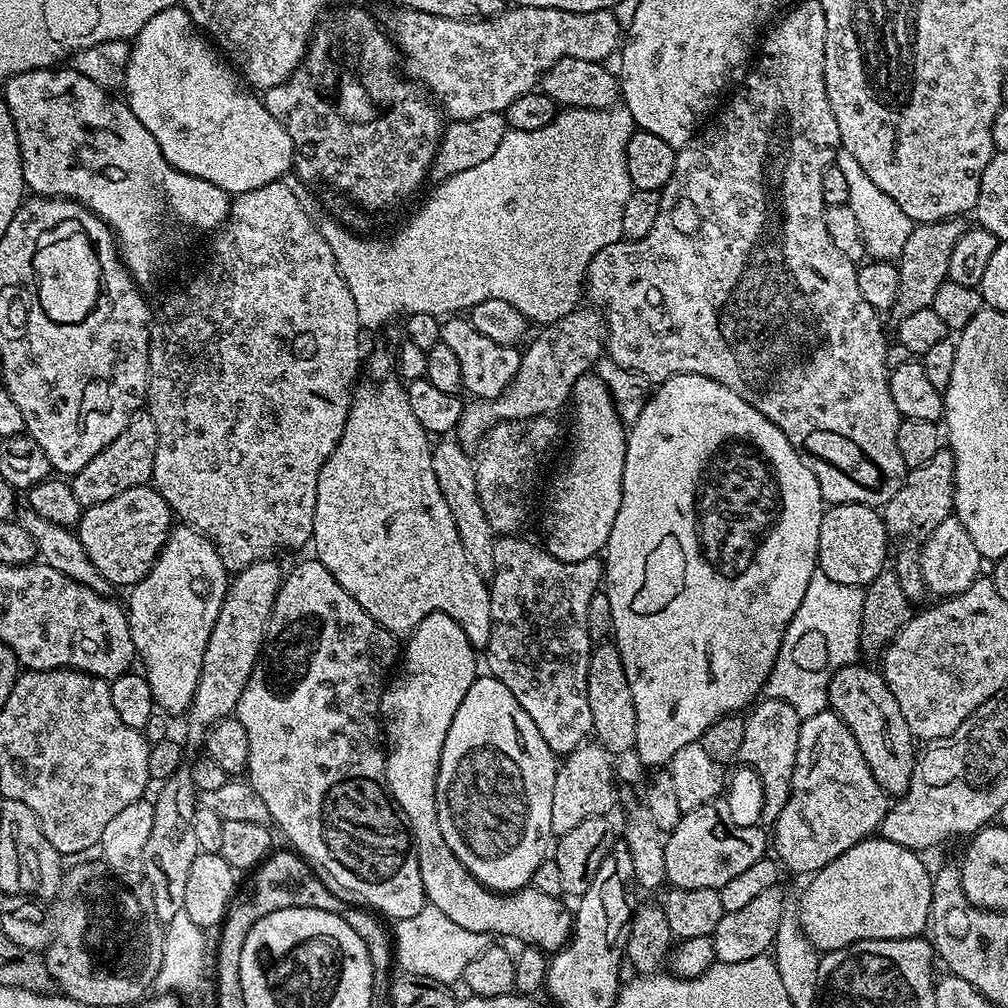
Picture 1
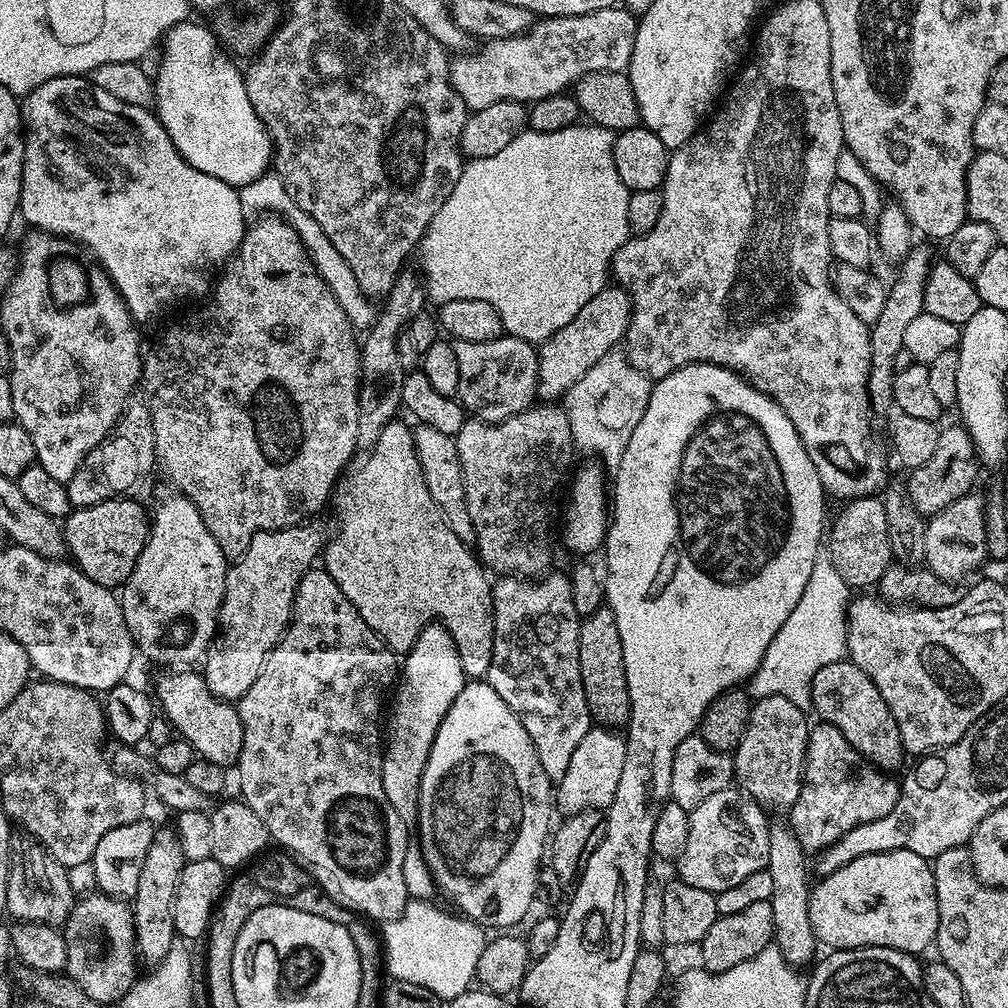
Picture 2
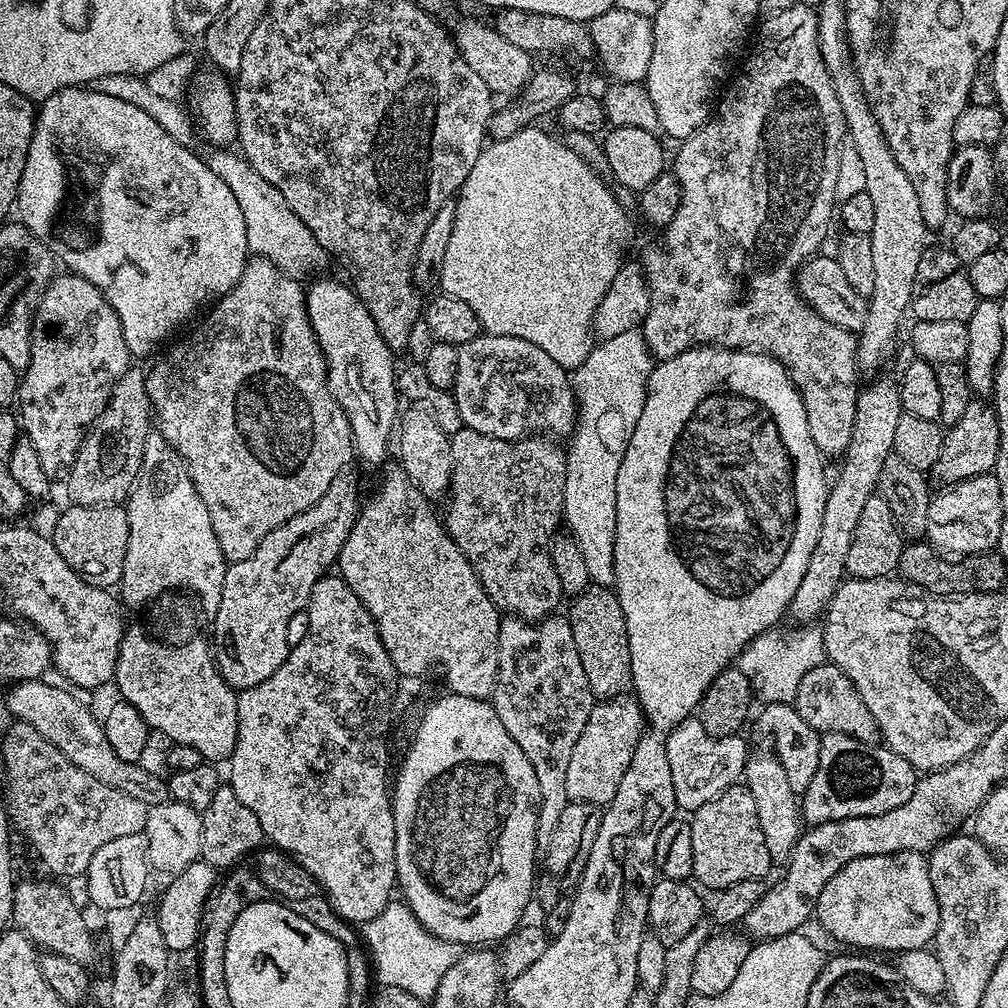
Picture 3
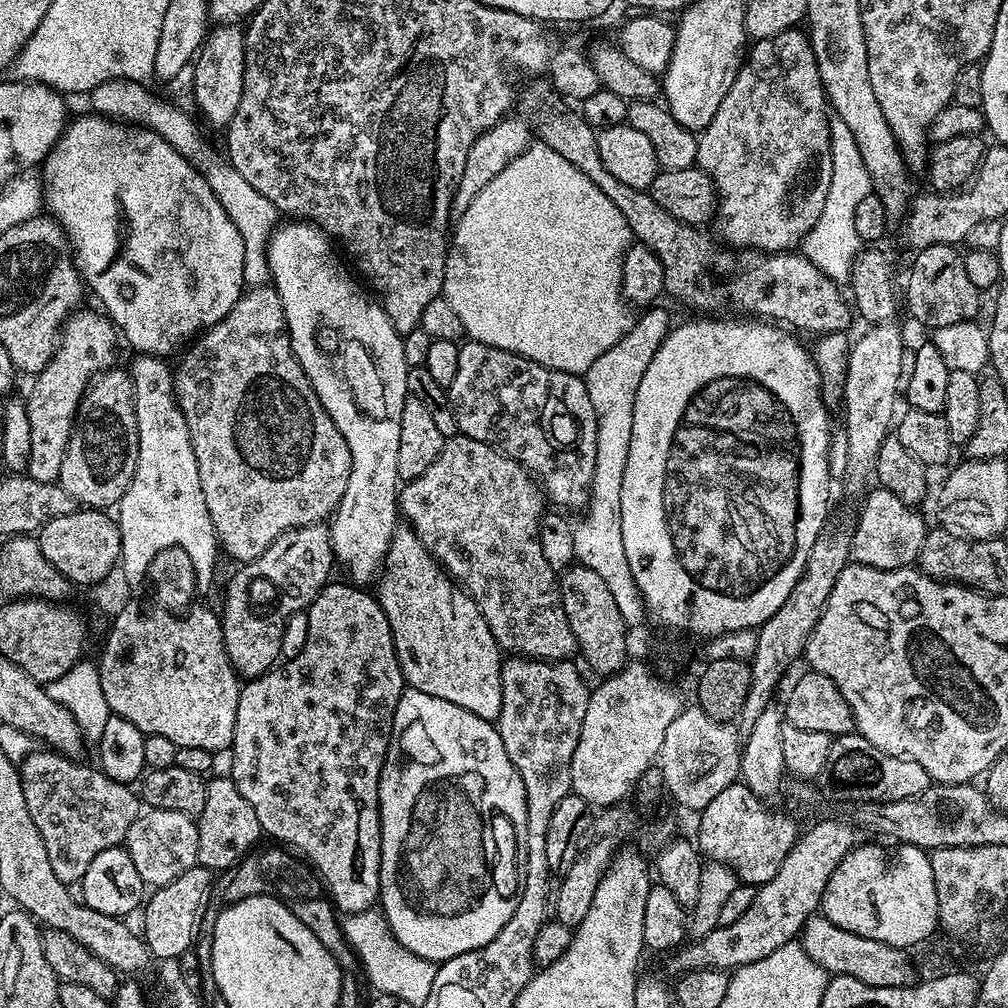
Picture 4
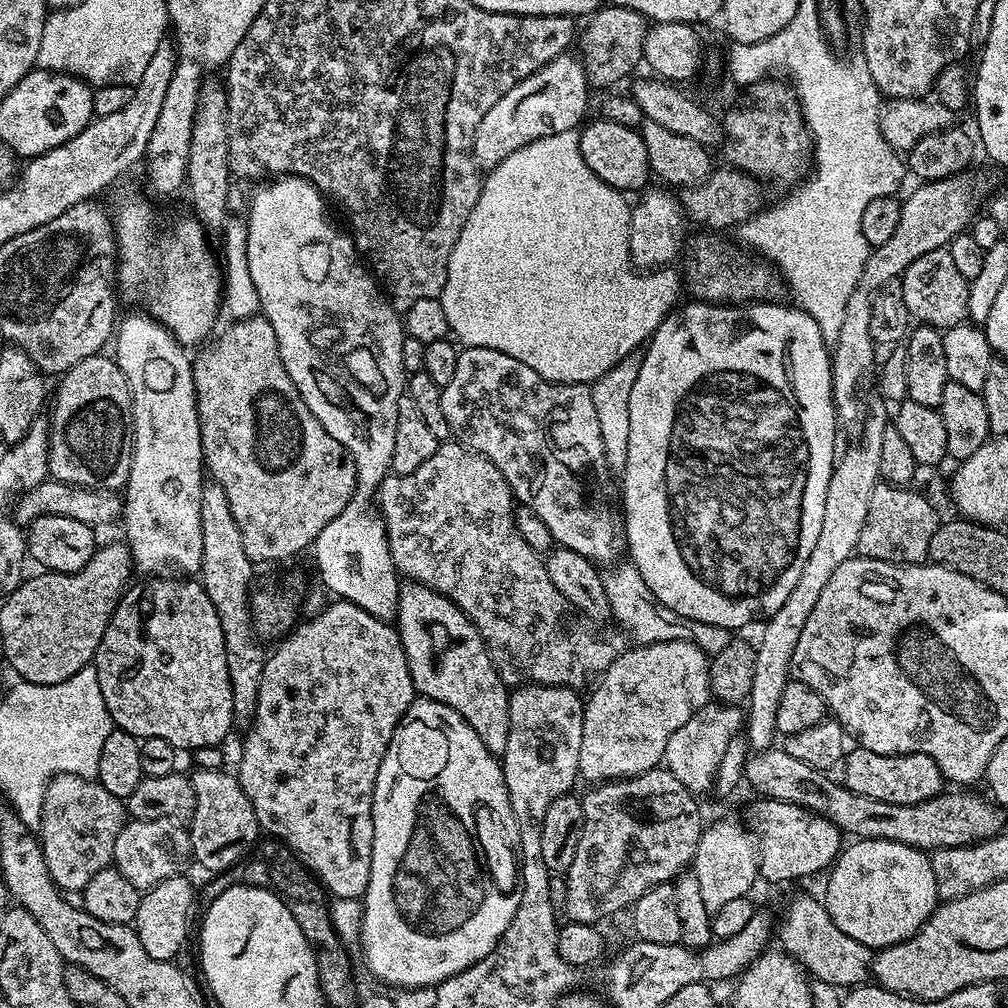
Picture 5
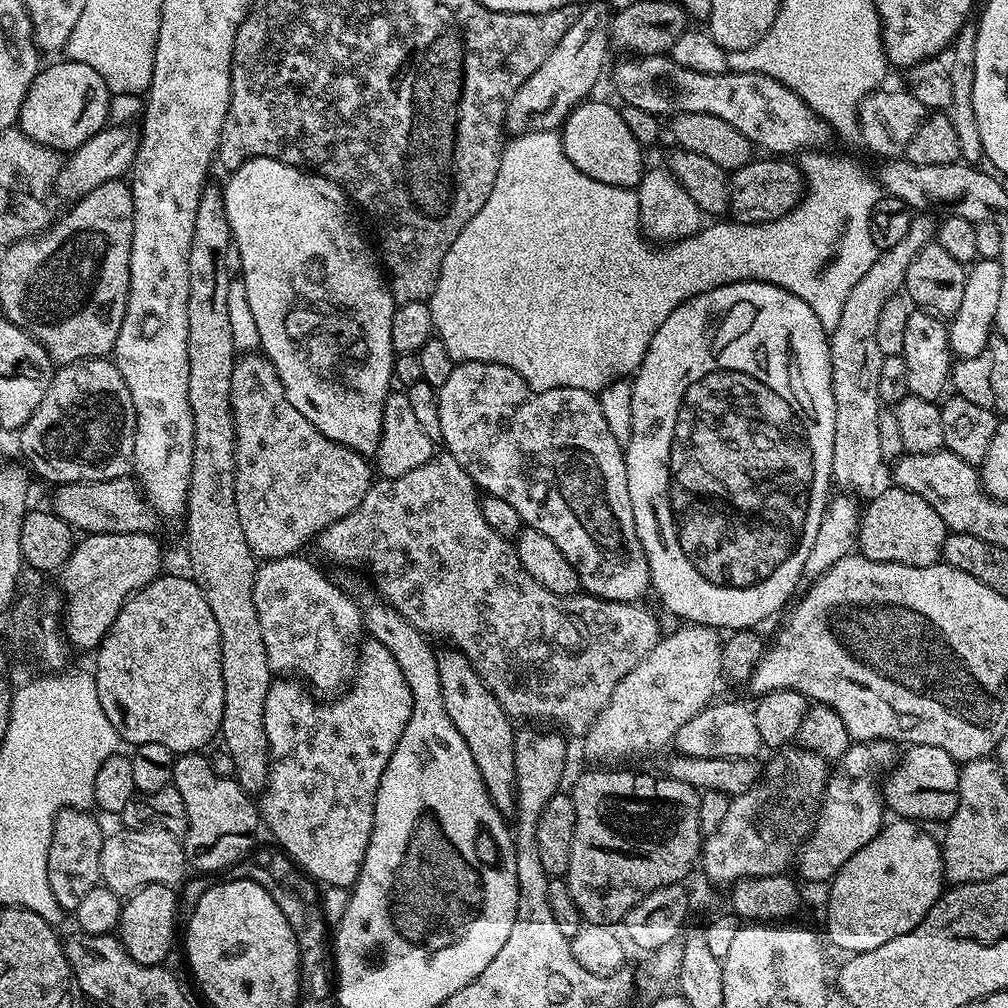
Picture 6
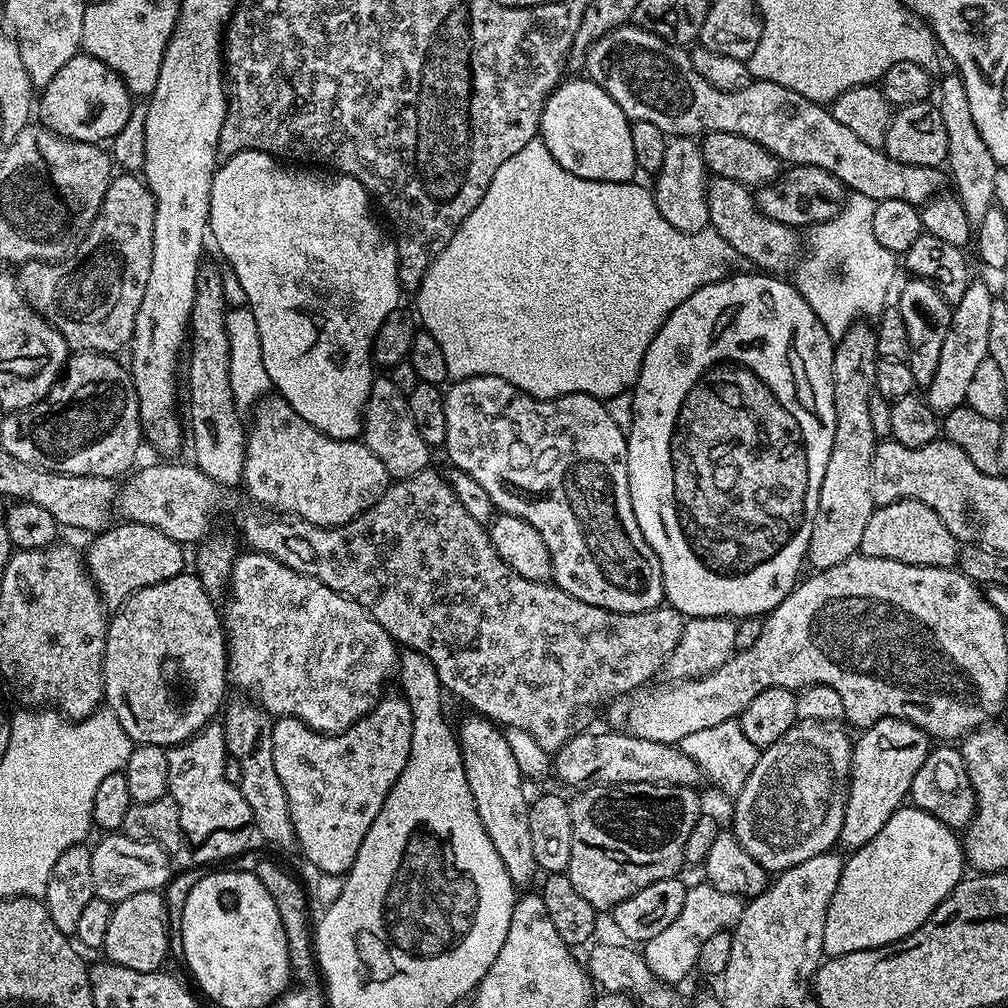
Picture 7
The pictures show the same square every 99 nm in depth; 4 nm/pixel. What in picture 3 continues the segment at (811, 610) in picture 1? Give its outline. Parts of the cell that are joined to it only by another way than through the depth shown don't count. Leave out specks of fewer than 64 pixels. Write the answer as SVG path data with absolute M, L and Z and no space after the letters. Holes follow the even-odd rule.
M796 626L793 632L779 636L776 630L756 636L741 650L738 667L749 678L755 699L764 704L792 704L798 694L798 682L814 666L825 663L824 634L816 626Z

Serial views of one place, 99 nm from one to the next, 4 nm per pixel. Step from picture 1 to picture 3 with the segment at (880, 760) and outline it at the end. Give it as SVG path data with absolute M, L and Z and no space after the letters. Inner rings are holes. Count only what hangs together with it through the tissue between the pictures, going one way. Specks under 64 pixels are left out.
M825 662L814 666L798 682L798 694L794 701L794 707L798 714L802 714L802 719L821 734L825 732L837 732L846 734L850 738L858 738L863 744L871 745L872 739L877 739L878 729L874 722L874 714L870 714L866 702L858 694L854 682L838 670L838 666L831 662Z

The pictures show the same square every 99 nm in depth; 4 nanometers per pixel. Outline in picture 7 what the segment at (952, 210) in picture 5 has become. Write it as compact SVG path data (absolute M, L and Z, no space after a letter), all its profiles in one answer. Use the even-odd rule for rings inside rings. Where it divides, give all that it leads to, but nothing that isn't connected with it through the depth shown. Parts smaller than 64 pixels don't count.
M864 322L857 323L855 326L849 328L847 334L844 335L840 339L840 341L835 345L833 354L832 354L832 381L834 382L834 414L836 415L836 425L834 426L834 446L830 450L830 462L826 462L826 474L822 474L822 490L818 494L818 514L814 518L814 530L810 534L810 546L808 547L808 555L806 557L807 563L809 565L813 564L811 567L816 570L823 570L825 568L830 568L832 566L838 566L838 562L846 562L846 558L850 558L851 556L857 555L860 550L860 543L862 542L862 533L866 530L866 522L870 522L870 514L872 513L872 509L874 507L872 503L872 463L874 462L874 450L876 449L878 438L874 434L874 425L870 423L870 398L872 397L873 392L876 391L876 362L877 362L877 355L876 355L876 329L875 327L869 326L867 328L864 325Z

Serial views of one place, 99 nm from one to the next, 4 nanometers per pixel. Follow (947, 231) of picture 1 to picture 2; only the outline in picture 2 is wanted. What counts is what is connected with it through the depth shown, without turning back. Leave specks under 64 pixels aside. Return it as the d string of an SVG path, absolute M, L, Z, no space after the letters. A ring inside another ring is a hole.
M917 243L904 259L899 263L900 270L896 274L896 281L888 288L886 306L882 306L882 314L870 325L870 374L868 375L868 402L871 411L877 417L884 416L893 411L894 405L894 378L898 371L896 359L904 352L906 342L906 329L908 323L924 311L924 291L928 275L934 263L932 252L927 243Z

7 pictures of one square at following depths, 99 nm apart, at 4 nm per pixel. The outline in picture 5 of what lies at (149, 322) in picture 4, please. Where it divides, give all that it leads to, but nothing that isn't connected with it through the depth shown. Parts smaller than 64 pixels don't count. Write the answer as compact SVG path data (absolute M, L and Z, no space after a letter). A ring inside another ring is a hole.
M124 200L117 206L116 212L114 208L114 227L118 249L118 267L114 272L114 280L119 288L119 299L128 304L148 304L147 315L157 320L185 349L192 350L203 345L213 335L212 327L216 319L222 316L224 290L222 268L217 253L215 256L208 245L209 233L204 225L195 218L180 220L157 244L152 244L156 240L156 228L152 225L151 206L144 200Z

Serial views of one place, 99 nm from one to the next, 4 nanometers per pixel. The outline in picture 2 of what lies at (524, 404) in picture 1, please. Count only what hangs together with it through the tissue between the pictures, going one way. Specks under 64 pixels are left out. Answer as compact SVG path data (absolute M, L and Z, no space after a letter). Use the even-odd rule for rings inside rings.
M605 286L601 292L594 294L594 298L590 298L590 302L586 302L586 306L582 306L582 310L578 310L578 314L574 314L562 330L558 330L558 334L539 345L539 395L548 402L563 397L570 386L574 386L574 382L578 382L578 378L582 378L582 374L586 374L586 370L602 358L602 354L623 341L631 317L632 300L623 286Z

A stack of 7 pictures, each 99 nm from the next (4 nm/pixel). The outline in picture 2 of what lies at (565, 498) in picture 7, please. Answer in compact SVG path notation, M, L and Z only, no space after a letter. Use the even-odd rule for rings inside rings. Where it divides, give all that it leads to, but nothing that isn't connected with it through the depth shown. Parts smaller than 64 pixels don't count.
M501 334L495 340L486 342L457 340L452 344L452 349L454 354L458 354L456 396L469 417L485 420L488 424L497 424L533 407L540 383L540 358L530 341Z

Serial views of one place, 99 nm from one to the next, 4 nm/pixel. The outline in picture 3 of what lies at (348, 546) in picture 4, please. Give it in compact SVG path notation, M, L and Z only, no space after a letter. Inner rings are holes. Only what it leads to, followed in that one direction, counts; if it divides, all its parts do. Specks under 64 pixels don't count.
M316 280L307 285L308 317L324 360L328 363L328 389L346 414L352 427L352 442L357 457L380 464L388 456L388 439L393 439L402 400L396 390L394 354L386 346L370 310L347 283Z

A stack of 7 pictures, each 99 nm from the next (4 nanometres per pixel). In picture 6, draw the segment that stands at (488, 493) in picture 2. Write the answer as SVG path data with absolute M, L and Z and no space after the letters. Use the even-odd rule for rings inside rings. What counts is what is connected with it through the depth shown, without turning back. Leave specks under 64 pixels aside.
M434 454L422 466L418 466L418 470L410 470L410 474L402 474L402 478L383 478L373 479L370 490L366 490L366 498L362 498L362 502L350 514L346 514L346 518L342 518L338 522L334 522L325 532L321 532L318 537L318 545L320 544L320 552L328 560L333 560L336 564L361 564L362 567L368 568L368 572L372 575L372 580L376 583L376 588L380 591L379 599L383 603L388 604L394 610L398 610L398 614L402 614L406 618L406 622L410 622L413 627L423 632L425 637L433 638L432 636L441 636L444 640L449 640L451 647L455 651L460 652L472 664L472 669L484 679L484 684L490 690L490 694L494 694L494 698L498 698L498 702L502 706L502 710L506 710L506 714L512 717L516 722L540 722L536 720L553 720L555 727L561 733L567 734L569 737L583 737L584 733L590 730L592 723L598 718L598 714L610 702L610 694L614 694L614 686L618 686L618 682L622 682L622 678L626 678L626 674L630 674L630 670L634 670L634 666L638 666L638 662L642 662L642 658L646 658L646 654L650 654L650 650L654 650L656 643L662 638L660 632L660 624L656 621L654 613L650 612L642 602L618 602L617 600L600 600L597 596L589 596L587 594L577 594L574 596L559 596L558 594L550 594L550 590L546 590L542 586L538 586L538 582L534 582L534 578L530 578L530 574L522 566L522 562L518 562L518 554L515 547L509 541L503 540L498 534L494 534L494 530L490 528L486 518L482 518L482 510L480 509L480 496L476 483L470 478L470 474L466 474L466 470L462 470L462 466L458 466L458 462L454 462L454 458L447 454Z

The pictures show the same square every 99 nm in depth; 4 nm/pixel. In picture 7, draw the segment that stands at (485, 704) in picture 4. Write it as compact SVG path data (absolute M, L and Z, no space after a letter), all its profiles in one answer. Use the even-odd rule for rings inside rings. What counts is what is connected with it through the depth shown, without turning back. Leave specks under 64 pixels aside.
M479 714L468 716L458 734L466 782L470 782L478 818L482 818L486 834L490 834L490 842L494 842L494 850L498 850L506 874L510 874L513 884L523 886L538 876L530 839L530 800L524 797L526 778L518 770L518 758L514 758L514 750L510 750L510 742L501 727Z

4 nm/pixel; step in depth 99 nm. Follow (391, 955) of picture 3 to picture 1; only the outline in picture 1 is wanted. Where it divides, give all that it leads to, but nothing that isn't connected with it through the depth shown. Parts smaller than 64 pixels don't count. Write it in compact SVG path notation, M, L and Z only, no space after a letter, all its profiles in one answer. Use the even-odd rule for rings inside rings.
M426 906L414 918L406 918L399 921L394 928L394 956L399 967L404 972L415 976L434 978L446 985L453 983L452 976L459 977L464 968L482 950L486 950L490 943L490 936L487 932L475 932L465 930L450 922L442 910Z

